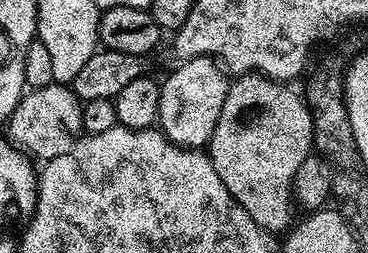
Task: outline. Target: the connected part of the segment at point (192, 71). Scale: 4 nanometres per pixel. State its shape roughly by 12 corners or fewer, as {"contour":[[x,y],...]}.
{"contour":[[211,55],[177,64],[160,83],[158,127],[200,149],[230,79]]}

